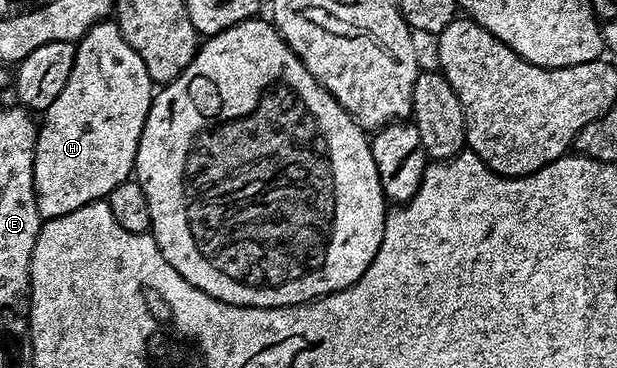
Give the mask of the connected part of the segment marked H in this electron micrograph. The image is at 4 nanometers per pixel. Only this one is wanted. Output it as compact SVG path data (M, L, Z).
M112 19L101 21L86 36L81 37L77 44L77 53L75 54L75 62L71 70L71 78L67 78L67 86L63 86L59 98L55 98L55 102L51 102L51 106L45 109L43 113L45 125L43 123L40 125L37 134L37 153L33 159L33 181L37 191L37 208L41 212L42 217L62 216L68 212L74 212L76 208L82 208L84 204L94 204L97 200L105 200L109 192L115 190L115 186L119 186L125 180L130 179L137 162L139 138L149 113L149 105L153 103L154 95L155 85L147 74L147 66L143 66L143 58L139 58L139 54L135 54L135 50L131 50L127 38L123 38L121 27Z

